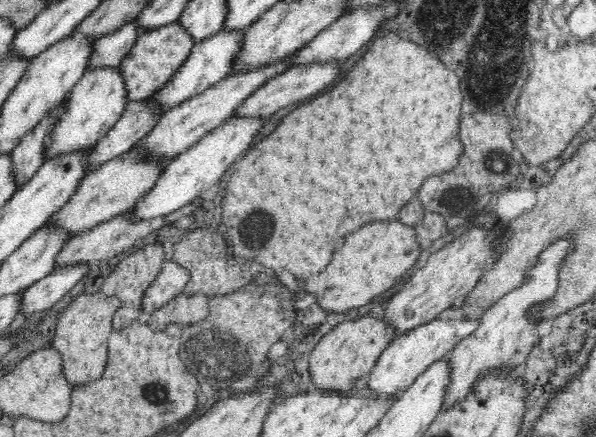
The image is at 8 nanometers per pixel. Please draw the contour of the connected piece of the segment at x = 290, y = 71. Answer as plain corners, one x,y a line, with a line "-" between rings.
338,61
325,64
303,64
302,67
291,66
278,75
268,78
259,88
256,88
251,96
248,96
232,113
230,121
235,119
261,119
266,120
275,114
279,108
290,107
294,103
309,99
310,96
317,95
333,85
338,80
339,66

